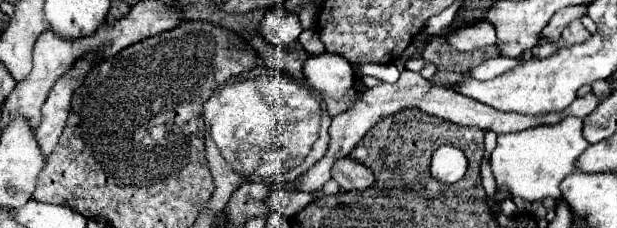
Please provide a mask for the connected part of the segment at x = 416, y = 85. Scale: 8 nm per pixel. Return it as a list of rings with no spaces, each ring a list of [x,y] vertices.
[[[402,70],[400,74],[400,80],[394,82],[394,84],[380,84],[376,88],[370,88],[366,92],[360,94],[360,98],[352,104],[352,108],[340,116],[334,116],[332,118],[332,126],[330,126],[330,148],[326,152],[326,156],[316,162],[310,170],[306,170],[302,176],[298,176],[298,180],[294,184],[290,182],[274,182],[270,184],[270,190],[280,190],[280,192],[286,192],[290,188],[294,188],[296,192],[314,192],[318,188],[322,188],[328,180],[330,180],[330,170],[334,166],[336,160],[340,158],[346,158],[352,148],[358,144],[358,140],[382,118],[390,116],[390,114],[398,114],[402,110],[420,110],[424,114],[430,114],[430,116],[436,116],[436,118],[444,118],[448,122],[454,122],[454,124],[460,124],[460,126],[478,126],[480,130],[492,130],[496,134],[504,134],[504,132],[520,132],[520,130],[526,130],[528,126],[548,126],[558,123],[562,118],[566,118],[566,114],[572,114],[576,118],[584,118],[588,116],[596,106],[600,104],[600,98],[596,98],[596,94],[586,94],[584,98],[576,98],[568,110],[562,110],[560,113],[544,114],[544,118],[528,118],[528,116],[522,116],[522,114],[508,114],[508,112],[498,112],[486,104],[480,104],[472,98],[464,98],[462,94],[456,94],[454,90],[450,88],[444,88],[444,86],[436,86],[436,84],[430,84],[426,82],[420,74],[416,72],[410,72],[410,70]]]

